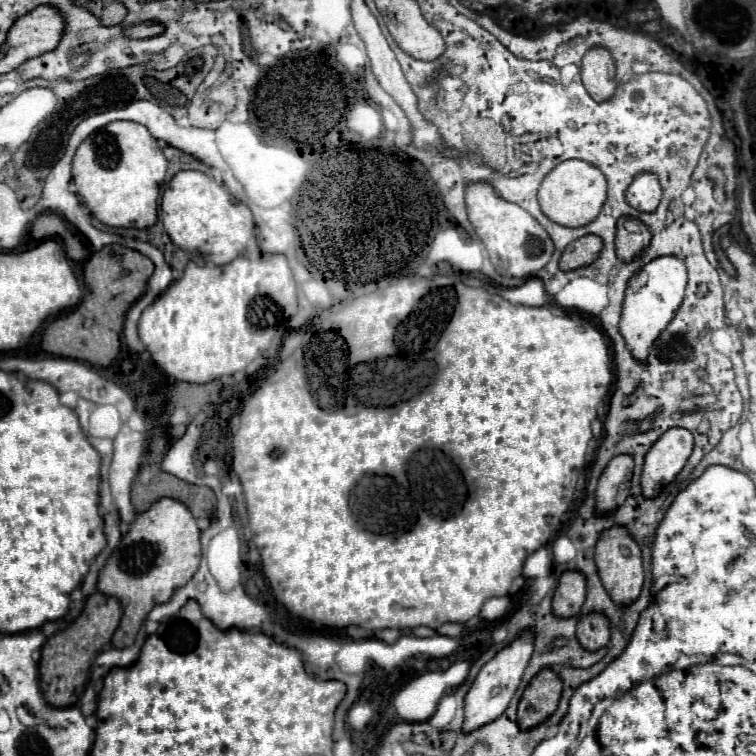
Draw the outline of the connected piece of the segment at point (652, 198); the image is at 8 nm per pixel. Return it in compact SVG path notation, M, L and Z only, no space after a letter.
M636 174L636 178L626 190L628 204L640 212L656 210L660 196L662 190L660 190L660 182L656 182L656 174Z

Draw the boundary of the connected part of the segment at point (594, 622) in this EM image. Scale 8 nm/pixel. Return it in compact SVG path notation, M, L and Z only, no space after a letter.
M604 614L580 616L578 630L576 630L578 642L586 650L598 650L598 648L606 646L608 640L610 640L608 626L610 626L610 622L608 622L608 618L604 618Z

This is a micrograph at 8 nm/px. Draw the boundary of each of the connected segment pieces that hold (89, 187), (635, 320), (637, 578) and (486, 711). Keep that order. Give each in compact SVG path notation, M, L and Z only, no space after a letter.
M118 120L92 132L76 150L72 160L74 186L90 212L106 226L148 228L156 222L160 184L164 182L168 160L158 140L138 122Z
M658 256L642 270L638 270L626 286L624 294L624 310L620 320L620 332L632 350L634 358L644 360L648 356L648 350L652 342L660 336L660 332L668 326L674 312L678 310L682 298L684 298L684 286L686 286L686 266L676 256Z
M612 526L600 534L598 544L596 544L596 566L598 566L598 574L606 592L616 604L630 604L632 600L638 598L644 584L642 552L636 540L632 538L632 534L624 530L624 526Z
M522 630L518 634L518 638L514 642L510 642L508 646L504 646L490 662L486 662L476 680L472 682L468 694L466 694L466 720L464 720L464 732L470 732L470 730L476 730L492 720L496 720L508 706L508 702L512 700L518 684L520 684L520 678L524 674L524 668L528 666L530 658L532 658L532 642L536 640L534 632L532 630Z

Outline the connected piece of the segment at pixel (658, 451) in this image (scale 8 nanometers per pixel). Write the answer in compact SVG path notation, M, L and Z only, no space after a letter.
M672 428L666 430L646 454L642 470L642 494L652 498L660 492L662 486L670 484L674 476L684 468L694 448L694 438L690 430Z

